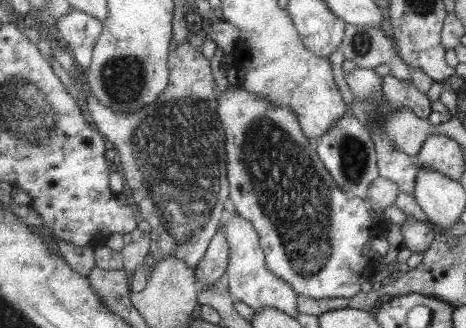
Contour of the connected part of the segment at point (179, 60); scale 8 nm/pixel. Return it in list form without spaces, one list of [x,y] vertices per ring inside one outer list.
[[[185,39],[168,55],[168,64],[171,76],[164,92],[139,111],[130,115],[114,112],[101,105],[92,93],[85,90],[82,92],[81,104],[88,111],[92,124],[96,125],[118,154],[120,170],[130,188],[130,196],[139,208],[143,220],[150,226],[149,253],[156,262],[174,255],[187,265],[196,267],[216,232],[222,204],[230,194],[229,184],[226,182],[224,127],[216,110],[216,84],[212,80],[208,60]]]

